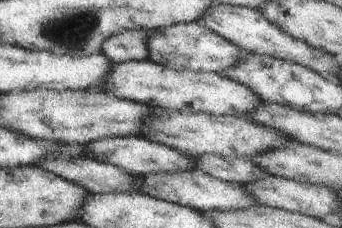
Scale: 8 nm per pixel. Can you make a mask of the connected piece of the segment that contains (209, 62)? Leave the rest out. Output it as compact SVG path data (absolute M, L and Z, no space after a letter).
M193 22L190 24L177 24L160 28L153 32L149 32L147 38L147 56L150 62L155 62L174 70L191 70L202 71L205 73L217 73L220 75L225 74L227 68L235 66L239 60L245 58L247 52L239 46L235 46L212 32L207 26L202 25L200 22Z

